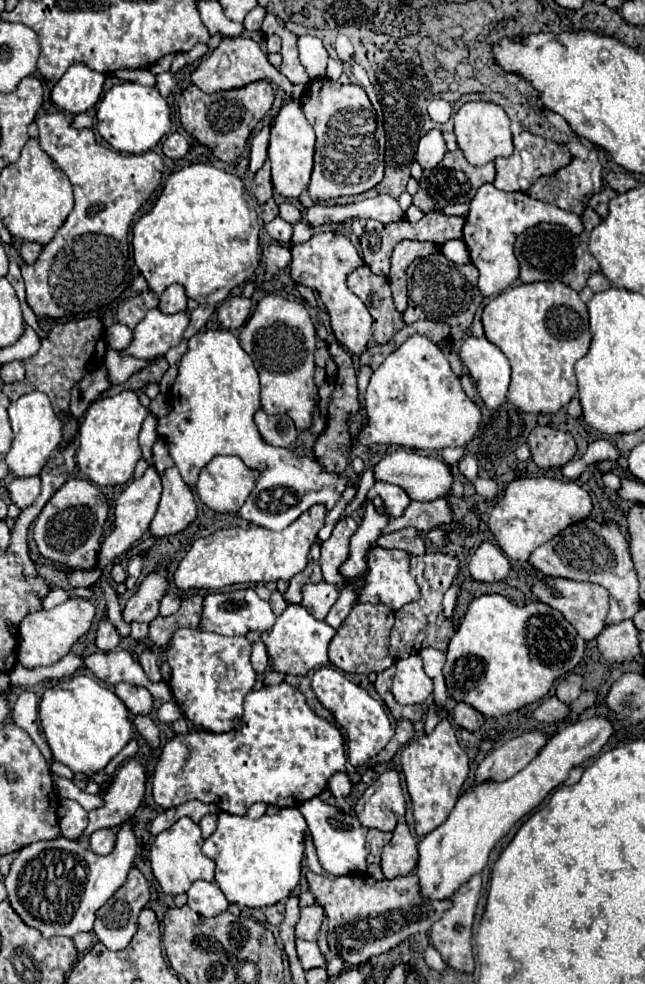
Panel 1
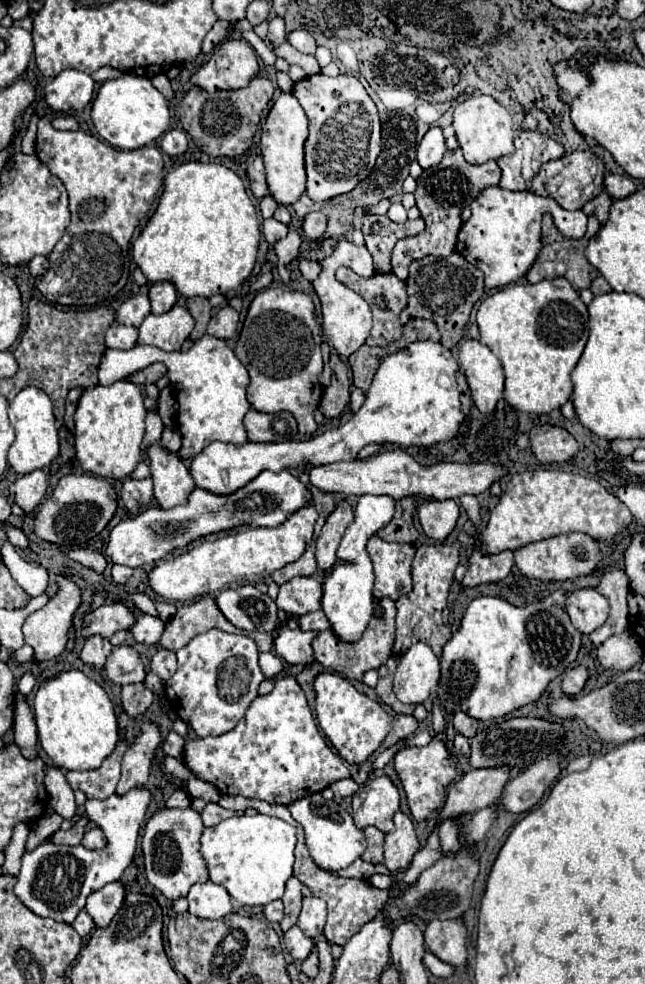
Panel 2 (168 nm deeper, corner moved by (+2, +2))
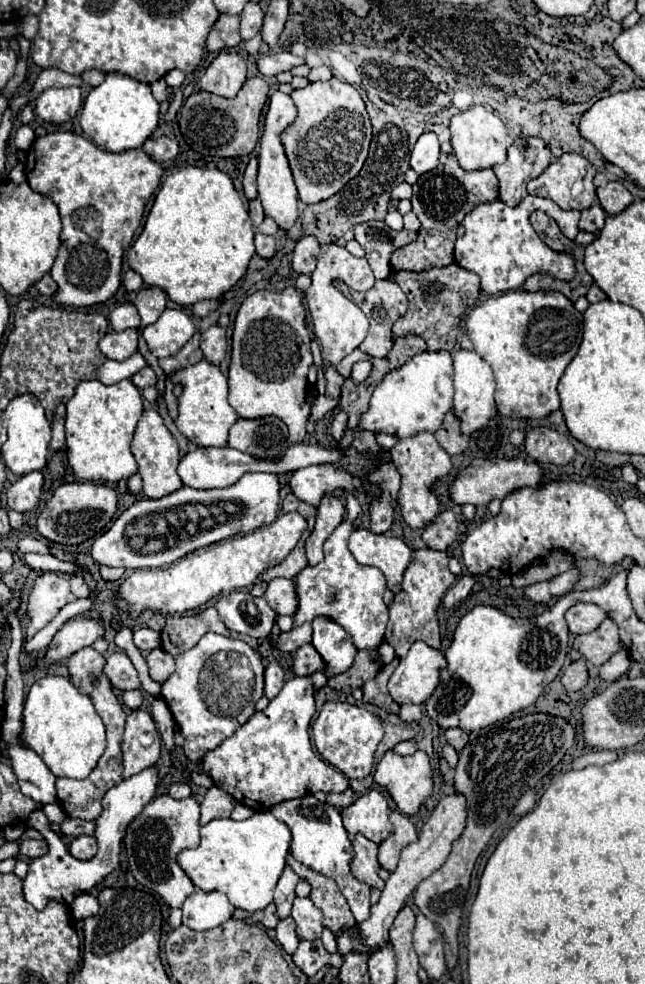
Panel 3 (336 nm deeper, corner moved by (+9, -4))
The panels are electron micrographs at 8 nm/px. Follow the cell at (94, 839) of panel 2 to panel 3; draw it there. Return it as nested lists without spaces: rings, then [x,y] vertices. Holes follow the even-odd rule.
[[[77,836],[71,842],[69,852],[77,860],[91,860],[97,854],[97,842],[93,836]]]

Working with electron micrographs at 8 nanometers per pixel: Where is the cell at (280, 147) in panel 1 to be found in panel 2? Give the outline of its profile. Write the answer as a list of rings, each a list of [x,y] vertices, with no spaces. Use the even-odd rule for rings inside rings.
[[[280,94],[280,98],[270,108],[270,114],[262,126],[260,150],[266,166],[268,190],[274,200],[282,206],[294,204],[306,190],[306,170],[304,170],[304,142],[308,138],[308,118],[300,102],[292,94]]]

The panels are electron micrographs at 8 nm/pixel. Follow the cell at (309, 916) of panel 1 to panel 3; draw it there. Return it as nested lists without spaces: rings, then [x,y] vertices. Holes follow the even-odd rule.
[[[295,898],[291,916],[297,922],[297,936],[299,938],[303,938],[303,940],[321,938],[323,914],[309,898]]]

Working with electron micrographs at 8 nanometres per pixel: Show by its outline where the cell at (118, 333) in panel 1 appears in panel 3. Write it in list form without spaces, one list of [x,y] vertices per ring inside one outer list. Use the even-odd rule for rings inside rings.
[[[109,330],[107,336],[99,342],[99,350],[109,358],[109,360],[127,360],[137,352],[137,340],[139,332],[137,330],[123,330],[123,332],[113,332]]]

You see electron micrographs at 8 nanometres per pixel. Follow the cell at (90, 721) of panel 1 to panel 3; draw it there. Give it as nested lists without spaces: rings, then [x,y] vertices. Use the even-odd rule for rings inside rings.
[[[47,676],[37,680],[25,698],[19,742],[41,756],[57,778],[87,778],[105,750],[105,726],[91,700],[69,678]]]

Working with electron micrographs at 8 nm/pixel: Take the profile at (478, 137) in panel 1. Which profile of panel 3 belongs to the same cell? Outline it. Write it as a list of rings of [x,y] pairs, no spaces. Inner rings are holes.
[[[473,106],[451,118],[451,144],[463,170],[485,170],[507,160],[509,134],[505,124],[493,112],[485,110],[483,106]]]

